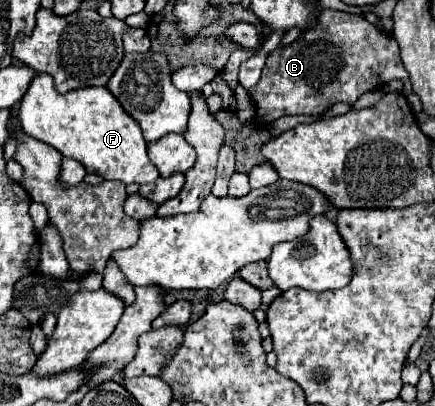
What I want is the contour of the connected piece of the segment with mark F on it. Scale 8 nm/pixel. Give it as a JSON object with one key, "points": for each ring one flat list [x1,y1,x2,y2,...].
{"points":[[41,72,27,88,27,94,21,98,19,124,23,134,57,148,67,158,75,158,87,168,87,172,101,174,105,180,121,180,125,184,149,184,159,178,157,168,147,158,147,142,139,130,139,124,123,110,123,106,119,106,119,102,115,102,115,98,111,98,111,94,107,94,107,88,77,88,69,90,67,94,59,94,53,86,53,78]]}

